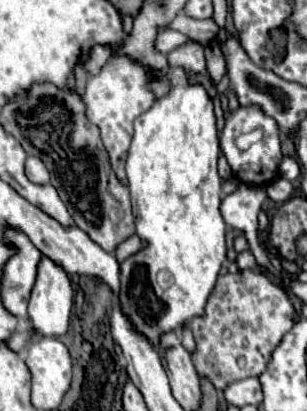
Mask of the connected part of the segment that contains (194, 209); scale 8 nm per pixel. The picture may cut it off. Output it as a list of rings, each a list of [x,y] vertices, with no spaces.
[[[171,68],[171,92],[159,98],[147,112],[135,120],[135,134],[127,154],[127,178],[135,216],[137,236],[143,248],[123,260],[119,308],[131,320],[135,332],[143,334],[153,348],[167,332],[175,332],[191,322],[195,316],[203,316],[205,304],[215,288],[217,274],[225,262],[225,232],[227,224],[219,212],[221,202],[221,178],[217,174],[219,136],[215,126],[213,102],[201,84],[189,84],[189,74],[183,68]]]

